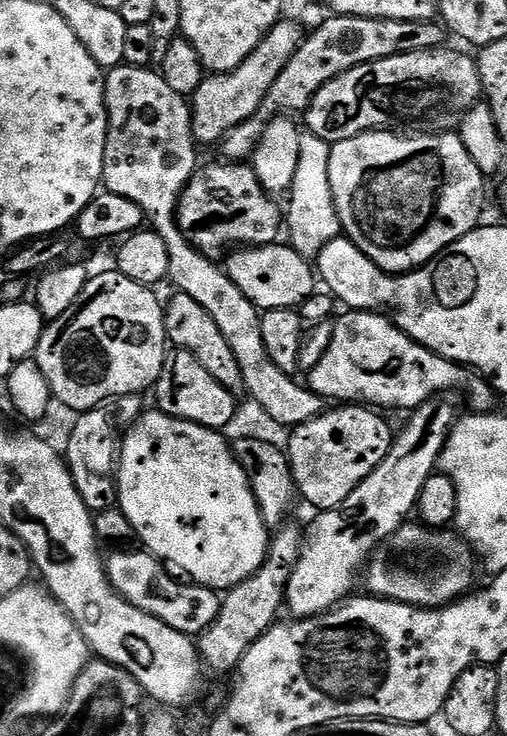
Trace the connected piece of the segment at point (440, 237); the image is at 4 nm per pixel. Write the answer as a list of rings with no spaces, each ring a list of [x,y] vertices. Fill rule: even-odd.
[[[373,130],[363,132],[354,138],[346,138],[342,142],[331,145],[332,153],[329,160],[330,187],[333,190],[333,201],[336,203],[338,218],[342,232],[347,239],[354,241],[382,271],[389,274],[407,274],[422,268],[446,251],[458,238],[470,234],[481,223],[480,215],[484,212],[484,183],[486,177],[478,170],[474,158],[466,154],[466,146],[456,134],[401,134],[396,130]]]

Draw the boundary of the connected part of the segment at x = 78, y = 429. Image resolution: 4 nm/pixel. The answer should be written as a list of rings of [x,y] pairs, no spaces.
[[[140,394],[118,396],[75,417],[72,433],[68,436],[66,463],[78,494],[82,494],[82,502],[86,502],[89,512],[93,514],[117,507],[120,499],[120,492],[116,488],[118,453],[128,429],[146,411],[144,399],[145,397]]]

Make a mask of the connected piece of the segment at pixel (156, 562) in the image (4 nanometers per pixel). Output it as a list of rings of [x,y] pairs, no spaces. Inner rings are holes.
[[[113,551],[111,555],[112,557],[109,555],[106,560],[108,580],[113,590],[122,598],[126,598],[130,606],[158,618],[158,622],[166,622],[166,626],[193,638],[199,637],[200,633],[211,626],[214,618],[218,618],[221,597],[213,589],[204,588],[195,582],[185,582],[183,579],[175,580],[164,561],[153,556],[151,552]]]

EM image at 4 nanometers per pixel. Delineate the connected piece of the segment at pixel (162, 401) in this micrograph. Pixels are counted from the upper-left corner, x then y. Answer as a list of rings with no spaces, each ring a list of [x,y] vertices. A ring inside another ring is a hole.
[[[177,348],[169,351],[162,366],[162,374],[158,378],[154,389],[156,395],[155,407],[165,412],[167,416],[173,416],[186,422],[194,422],[198,426],[206,426],[217,430],[224,430],[224,427],[236,416],[237,397],[194,354]]]

